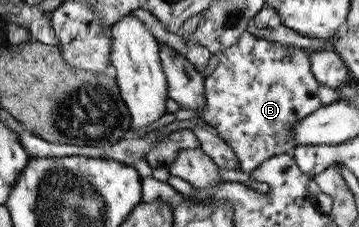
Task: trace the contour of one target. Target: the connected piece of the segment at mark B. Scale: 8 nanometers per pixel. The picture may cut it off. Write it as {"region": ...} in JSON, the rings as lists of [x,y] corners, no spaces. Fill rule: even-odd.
{"region":[[[247,29],[240,35],[238,43],[217,53],[217,56],[216,69],[204,80],[206,105],[200,117],[216,128],[218,136],[234,150],[241,170],[251,172],[272,156],[293,153],[299,145],[295,137],[296,124],[323,106],[318,98],[319,81],[311,69],[309,53],[294,46],[259,39]]]}

